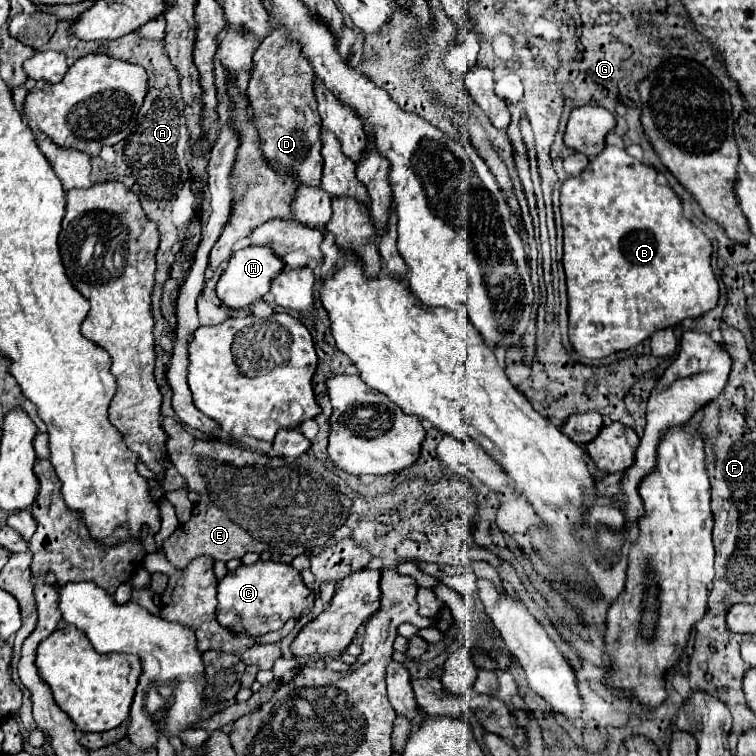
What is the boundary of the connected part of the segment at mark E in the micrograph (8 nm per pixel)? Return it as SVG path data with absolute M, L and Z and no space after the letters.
M164 416L162 428L170 436L168 454L172 458L172 464L186 480L190 492L196 492L200 496L200 500L196 502L196 514L180 528L182 534L174 534L176 540L164 540L162 544L166 560L178 570L184 570L198 556L210 556L214 562L228 562L232 558L244 556L246 552L268 550L280 550L282 554L300 556L306 550L326 546L334 530L338 530L348 518L348 508L352 506L348 496L344 496L334 484L330 484L316 472L310 472L298 464L288 464L284 458L278 456L260 456L226 442L194 438L184 430L180 422L170 416Z

